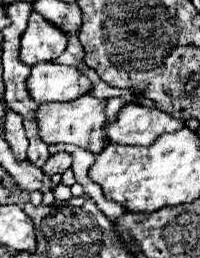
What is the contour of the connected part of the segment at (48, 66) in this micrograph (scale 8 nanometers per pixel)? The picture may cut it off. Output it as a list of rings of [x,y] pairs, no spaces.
[[[37,63],[27,77],[27,91],[33,101],[73,101],[91,91],[91,81],[75,67],[59,63]]]

